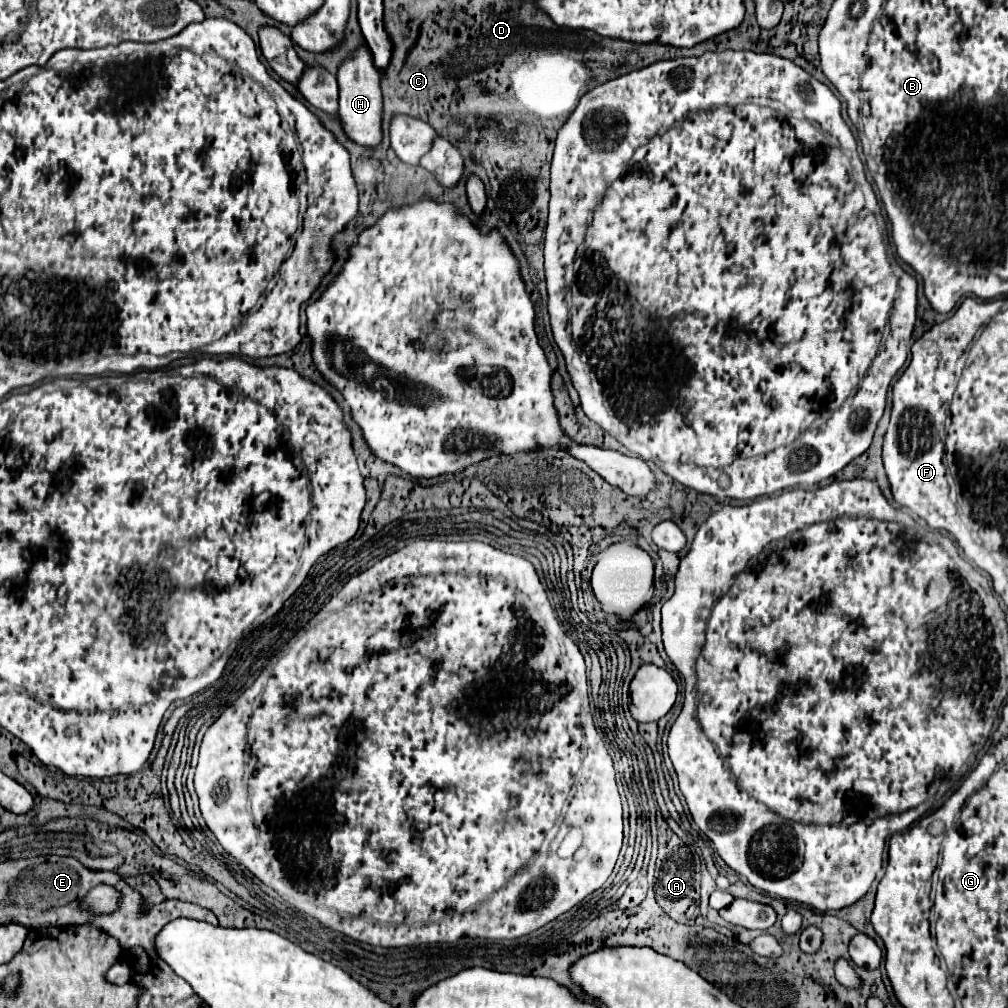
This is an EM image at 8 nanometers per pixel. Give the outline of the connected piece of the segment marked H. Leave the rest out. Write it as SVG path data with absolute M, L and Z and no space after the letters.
M360 46L358 52L346 60L338 70L340 86L340 110L338 118L344 134L366 148L374 148L382 142L382 92L380 92L380 72L372 64L372 54L368 46Z

